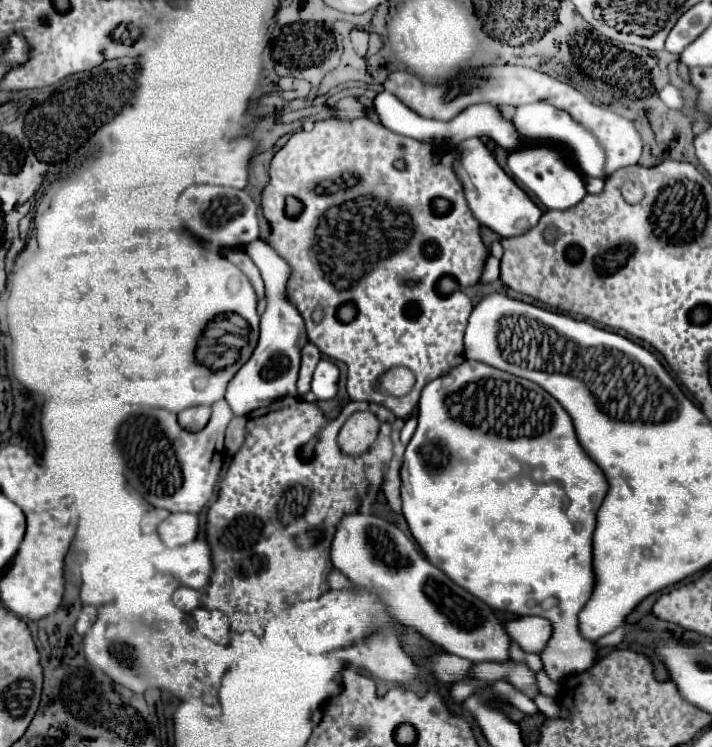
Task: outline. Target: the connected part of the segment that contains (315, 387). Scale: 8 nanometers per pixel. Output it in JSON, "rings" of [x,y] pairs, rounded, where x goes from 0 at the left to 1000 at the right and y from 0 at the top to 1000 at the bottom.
{"rings":[[[449,482],[438,506],[438,525],[447,535],[463,535],[475,525],[475,493],[463,482]]]}

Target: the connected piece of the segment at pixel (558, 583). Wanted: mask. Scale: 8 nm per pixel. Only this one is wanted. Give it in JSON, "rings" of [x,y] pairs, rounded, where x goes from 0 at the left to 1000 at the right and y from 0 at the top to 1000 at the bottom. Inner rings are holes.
{"rings":[[[654,482],[593,522],[587,573],[570,597],[565,621],[565,685],[576,712],[601,752],[624,763],[629,774],[688,814],[728,825],[761,825],[775,833],[775,854],[758,881],[764,900],[778,913],[801,902],[823,900],[837,889],[837,862],[815,851],[812,819],[829,803],[837,779],[831,760],[831,712],[837,683],[851,659],[854,643],[815,597],[798,552],[756,514],[677,485]],[[654,552],[666,554],[663,565],[649,565]],[[612,592],[621,592],[632,605],[632,618],[615,629],[601,624],[593,608],[596,597]]]}

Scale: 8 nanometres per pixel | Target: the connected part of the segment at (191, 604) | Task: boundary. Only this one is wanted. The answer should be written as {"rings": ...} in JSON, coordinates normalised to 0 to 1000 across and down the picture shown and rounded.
{"rings":[[[250,787],[242,798],[244,809],[256,817],[256,819],[270,819],[275,814],[281,814],[281,793],[267,790],[267,787]]]}

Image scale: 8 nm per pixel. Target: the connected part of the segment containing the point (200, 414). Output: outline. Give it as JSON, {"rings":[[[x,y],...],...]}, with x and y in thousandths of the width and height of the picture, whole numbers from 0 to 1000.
{"rings":[[[272,544],[272,546],[256,549],[250,554],[250,565],[253,565],[256,573],[261,573],[267,578],[278,578],[278,576],[284,576],[292,568],[295,554],[298,554],[295,544]]]}

